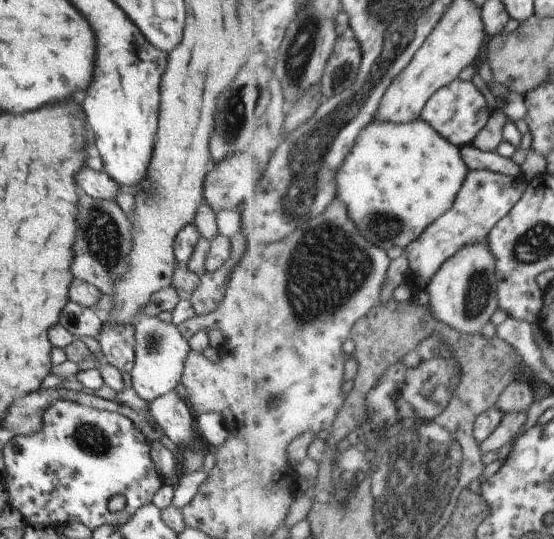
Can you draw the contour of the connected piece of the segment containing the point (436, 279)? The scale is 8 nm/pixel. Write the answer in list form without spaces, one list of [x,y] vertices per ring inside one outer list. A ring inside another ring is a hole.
[[[489,241],[464,245],[427,284],[431,309],[438,320],[460,332],[479,333],[498,310],[497,258]]]

